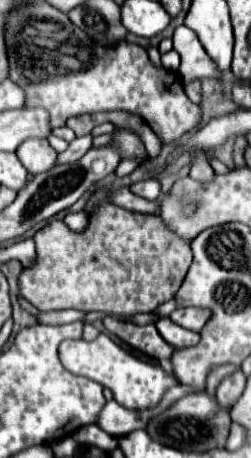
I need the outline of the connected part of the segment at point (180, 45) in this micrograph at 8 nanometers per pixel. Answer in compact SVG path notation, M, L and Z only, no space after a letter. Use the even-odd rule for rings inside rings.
M178 26L174 30L174 50L180 54L182 64L180 64L180 76L184 80L184 84L192 82L194 78L224 78L224 82L232 82L234 76L228 70L228 74L220 74L220 70L216 70L216 62L212 62L206 54L206 50L200 46L200 40L196 38L196 32L186 28L186 26Z

